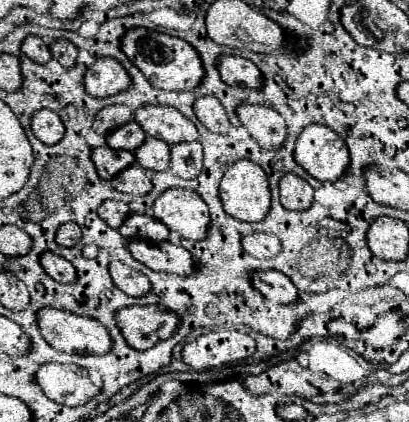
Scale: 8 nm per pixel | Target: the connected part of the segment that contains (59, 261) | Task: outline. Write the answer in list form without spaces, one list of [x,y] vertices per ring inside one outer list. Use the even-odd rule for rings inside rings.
[[[52,251],[40,253],[40,265],[58,283],[72,283],[72,281],[76,281],[74,265],[68,259],[64,259],[64,257],[60,257],[60,255],[52,253]]]

